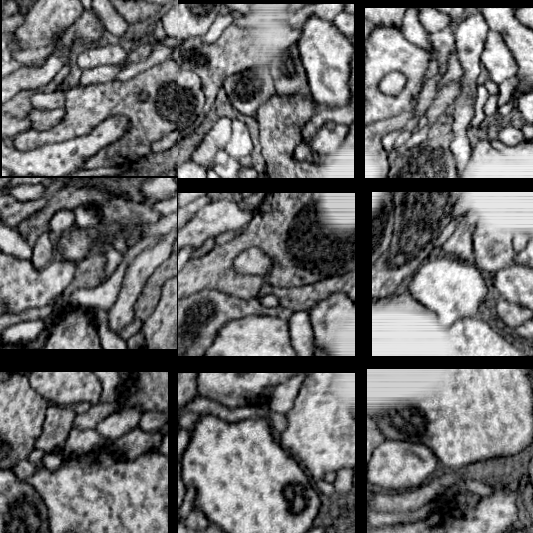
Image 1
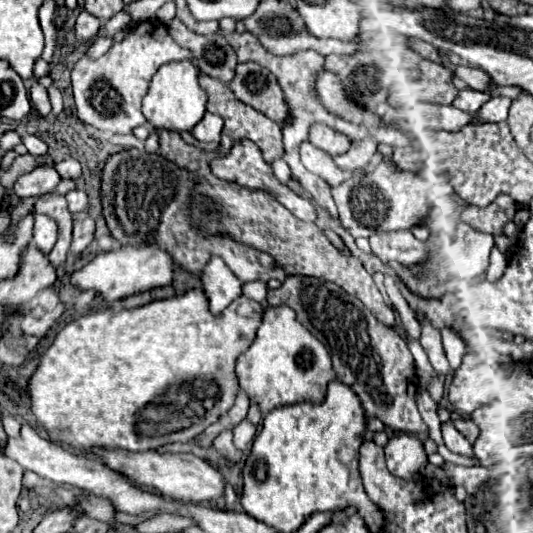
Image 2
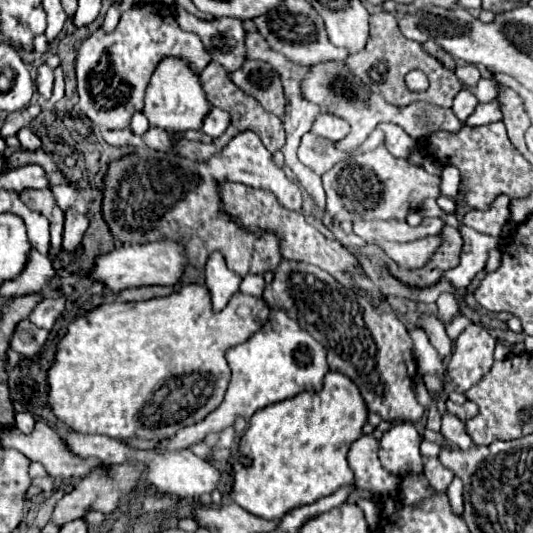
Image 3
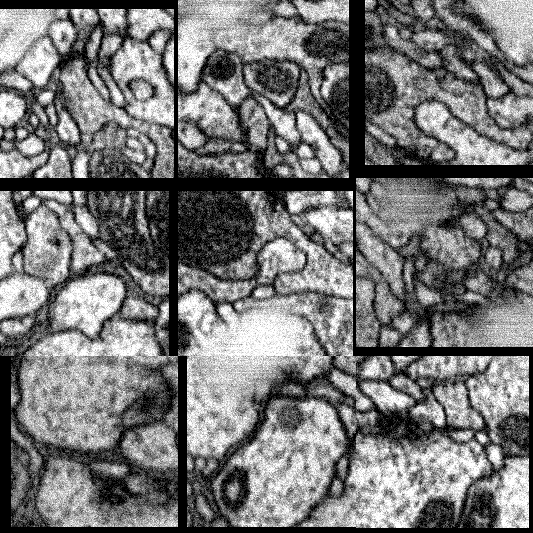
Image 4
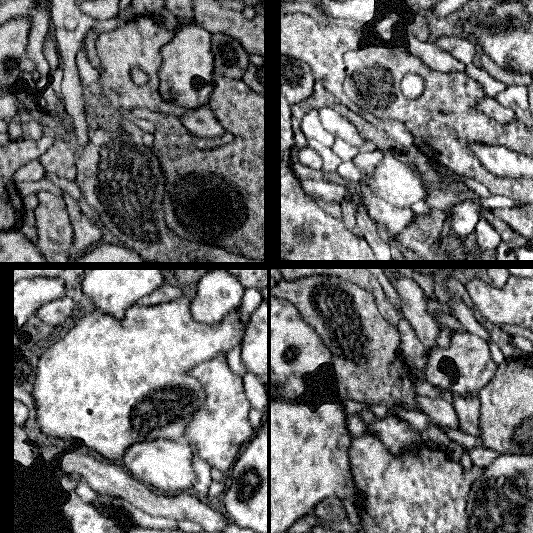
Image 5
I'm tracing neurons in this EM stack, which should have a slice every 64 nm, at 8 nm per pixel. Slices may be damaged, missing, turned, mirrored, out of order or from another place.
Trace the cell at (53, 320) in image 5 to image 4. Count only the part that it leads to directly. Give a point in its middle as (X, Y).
(14, 329)

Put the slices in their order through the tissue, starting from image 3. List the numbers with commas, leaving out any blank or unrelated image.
3, 2, 5, 1, 4

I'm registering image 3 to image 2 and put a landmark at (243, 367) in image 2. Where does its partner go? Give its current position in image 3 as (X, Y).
(233, 366)

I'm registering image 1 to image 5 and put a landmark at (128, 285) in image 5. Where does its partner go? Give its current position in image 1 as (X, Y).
(435, 288)

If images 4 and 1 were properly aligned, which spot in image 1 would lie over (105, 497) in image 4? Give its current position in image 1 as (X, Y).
(452, 513)

